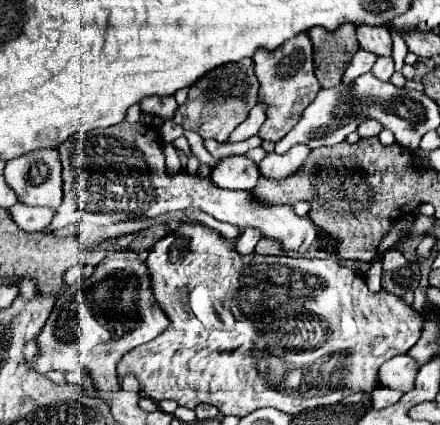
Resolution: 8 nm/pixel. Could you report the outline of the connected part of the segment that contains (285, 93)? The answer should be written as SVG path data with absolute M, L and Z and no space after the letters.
M301 32L301 36L295 36L273 52L265 52L265 48L259 48L253 56L253 62L255 74L261 84L259 100L267 104L267 120L259 128L257 136L261 136L263 140L279 142L287 132L293 130L293 126L301 120L303 110L321 90L319 80L313 74L313 42L309 40L307 32Z

